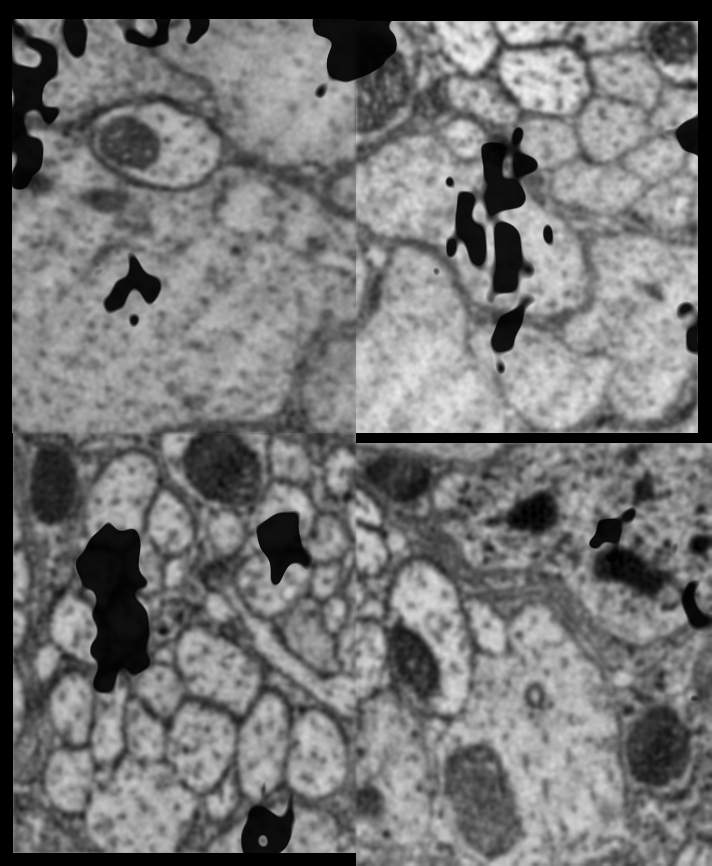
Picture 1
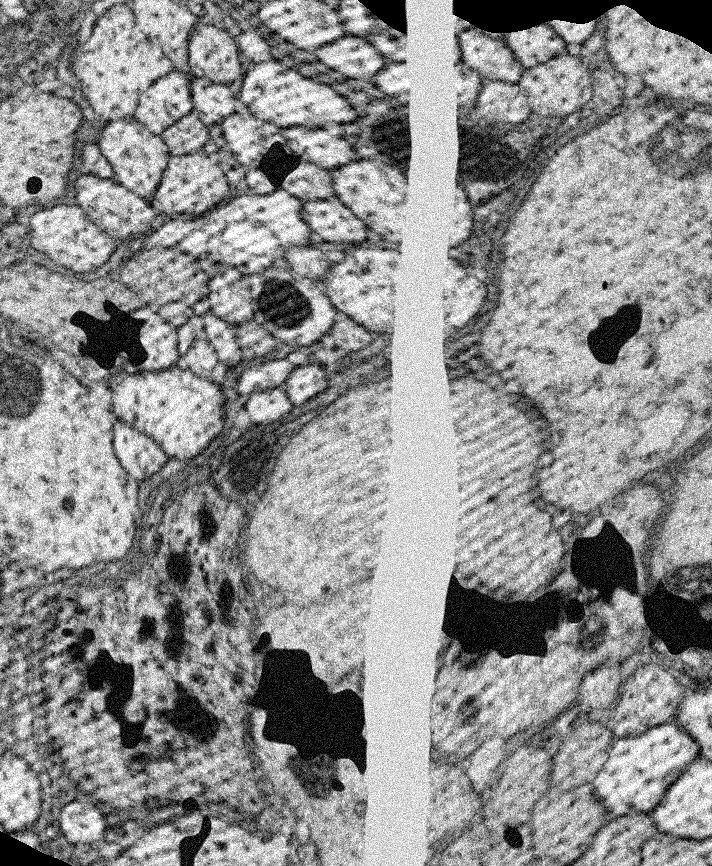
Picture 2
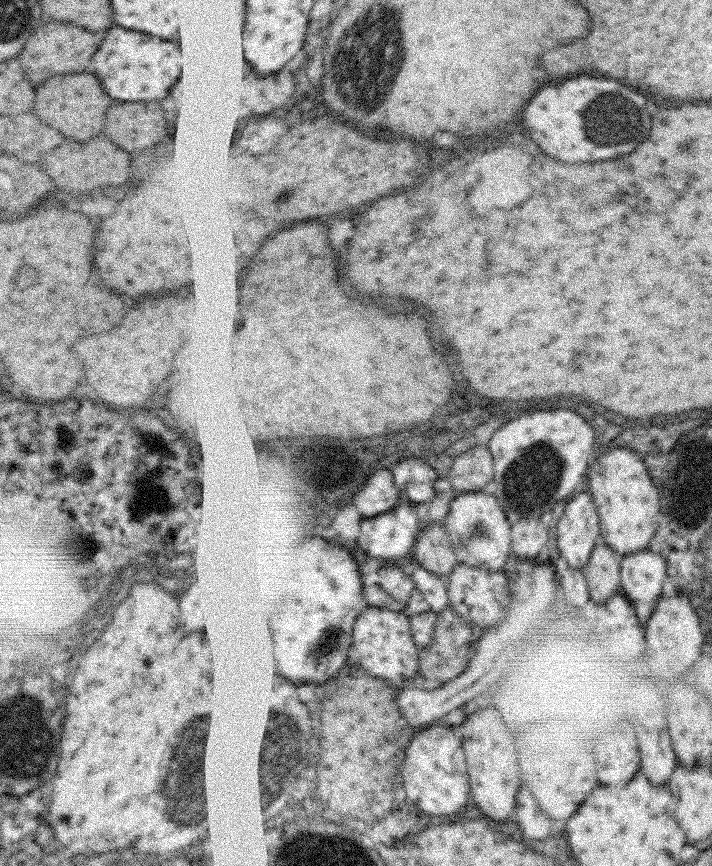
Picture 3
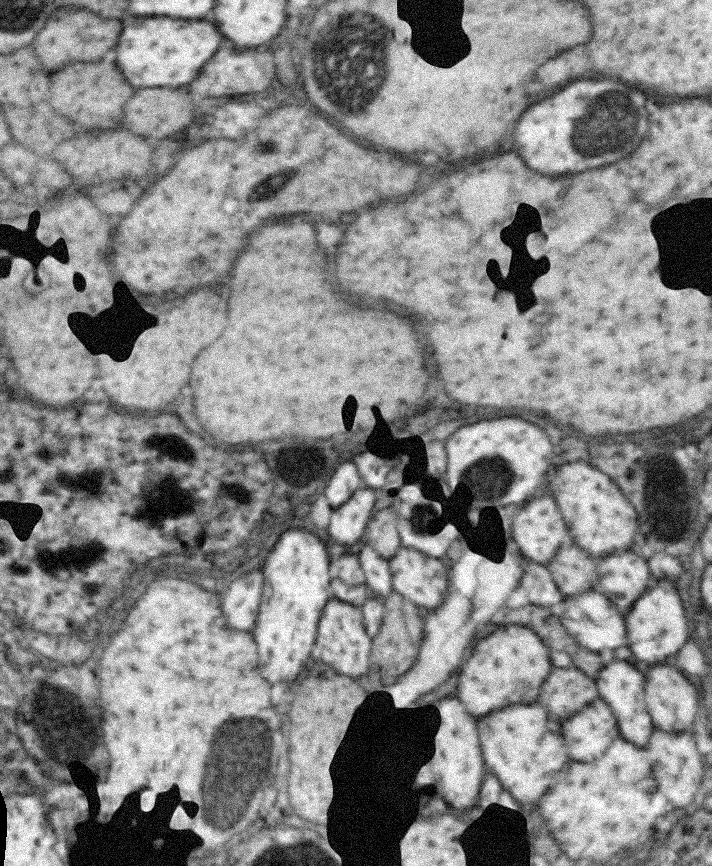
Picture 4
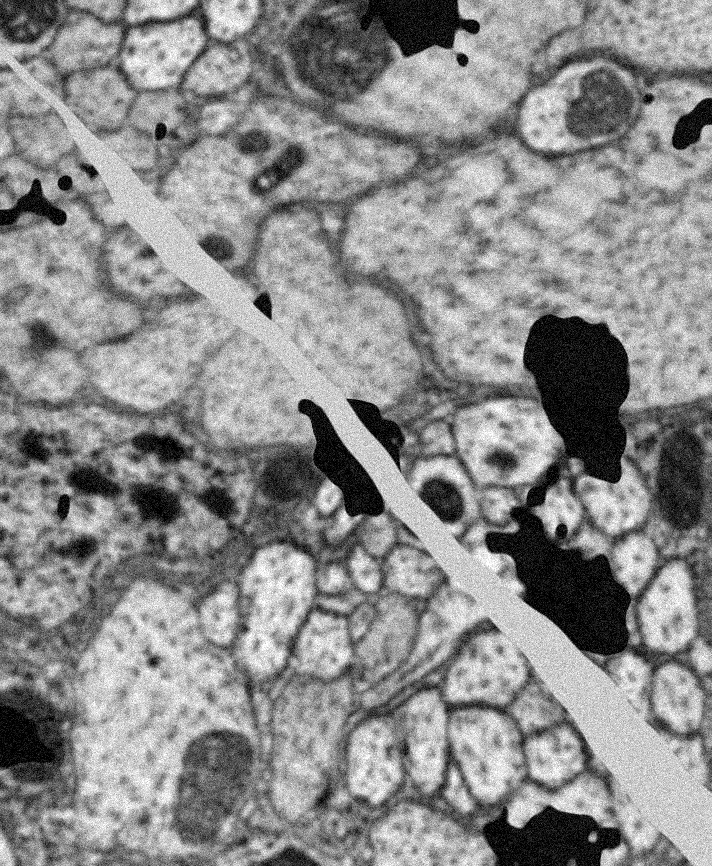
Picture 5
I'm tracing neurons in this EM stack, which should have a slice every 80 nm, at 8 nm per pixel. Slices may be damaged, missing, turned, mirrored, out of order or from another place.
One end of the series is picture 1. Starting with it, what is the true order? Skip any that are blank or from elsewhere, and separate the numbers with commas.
1, 3, 4, 5, 2

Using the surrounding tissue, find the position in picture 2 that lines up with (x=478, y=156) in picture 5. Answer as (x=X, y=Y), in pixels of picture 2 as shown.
(x=680, y=441)

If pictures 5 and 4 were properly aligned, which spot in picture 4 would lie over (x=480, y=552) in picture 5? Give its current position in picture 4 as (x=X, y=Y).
(x=456, y=570)

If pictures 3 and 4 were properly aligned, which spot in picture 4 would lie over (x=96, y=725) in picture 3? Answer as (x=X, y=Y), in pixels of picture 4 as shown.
(x=135, y=720)

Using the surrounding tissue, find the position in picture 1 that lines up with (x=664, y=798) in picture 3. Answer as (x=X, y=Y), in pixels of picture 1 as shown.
(x=102, y=768)

